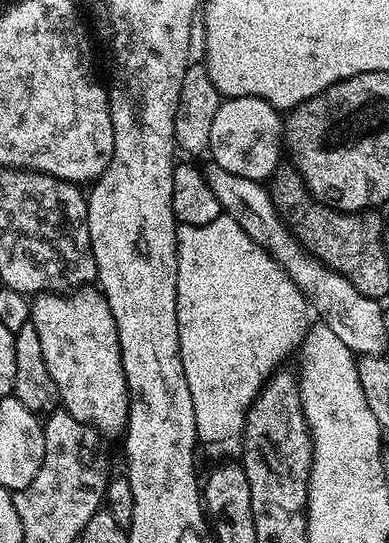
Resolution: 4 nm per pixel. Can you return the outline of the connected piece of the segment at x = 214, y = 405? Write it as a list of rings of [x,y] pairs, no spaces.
[[[227,216],[211,219],[211,223],[202,225],[182,225],[177,227],[177,326],[179,327],[179,351],[183,359],[183,375],[187,375],[187,387],[191,387],[191,403],[195,403],[195,427],[198,442],[229,441],[232,437],[240,438],[245,427],[245,413],[257,397],[257,392],[265,386],[266,381],[286,364],[289,356],[298,352],[305,330],[311,324],[311,306],[305,296],[295,287],[295,283],[277,265],[272,255],[260,249],[235,223],[235,219]]]

